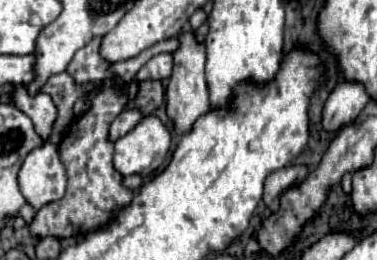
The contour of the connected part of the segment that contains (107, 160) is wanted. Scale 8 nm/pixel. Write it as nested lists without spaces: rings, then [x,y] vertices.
[[[94,38],[88,46],[84,46],[82,50],[78,50],[74,54],[72,62],[66,68],[66,72],[76,82],[86,82],[86,80],[98,82],[100,92],[92,98],[90,108],[82,116],[76,116],[72,120],[70,132],[60,142],[60,160],[66,166],[68,188],[66,188],[66,194],[62,200],[50,202],[38,210],[34,222],[30,224],[32,234],[36,234],[38,238],[44,238],[44,236],[68,238],[78,232],[96,230],[96,228],[108,224],[114,210],[128,206],[128,202],[132,200],[132,190],[128,190],[120,184],[122,176],[112,166],[114,146],[112,146],[112,142],[108,142],[108,128],[110,128],[112,120],[122,112],[124,102],[136,96],[138,84],[132,84],[128,96],[120,96],[118,88],[122,84],[110,80],[110,72],[108,72],[110,64],[100,58],[98,46],[100,46],[100,38]]]

